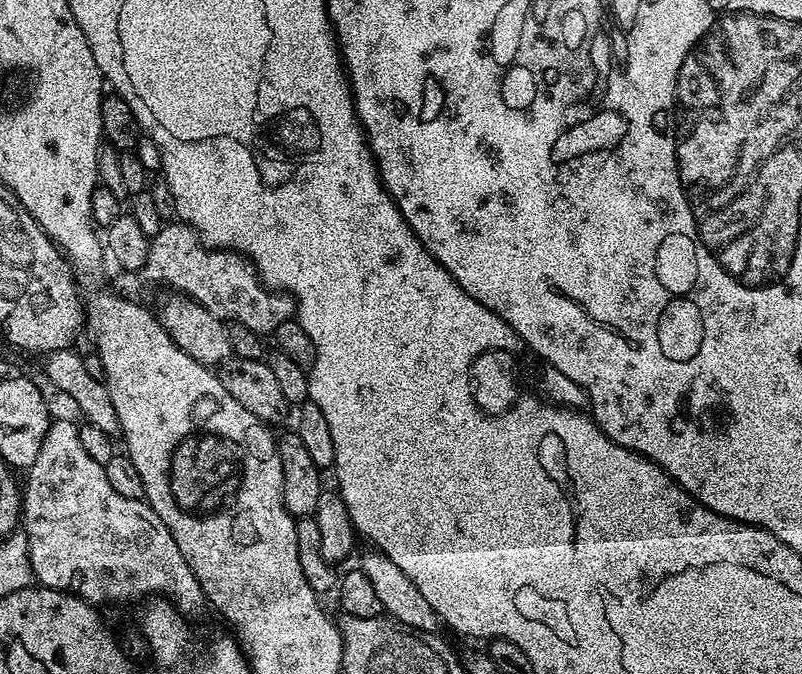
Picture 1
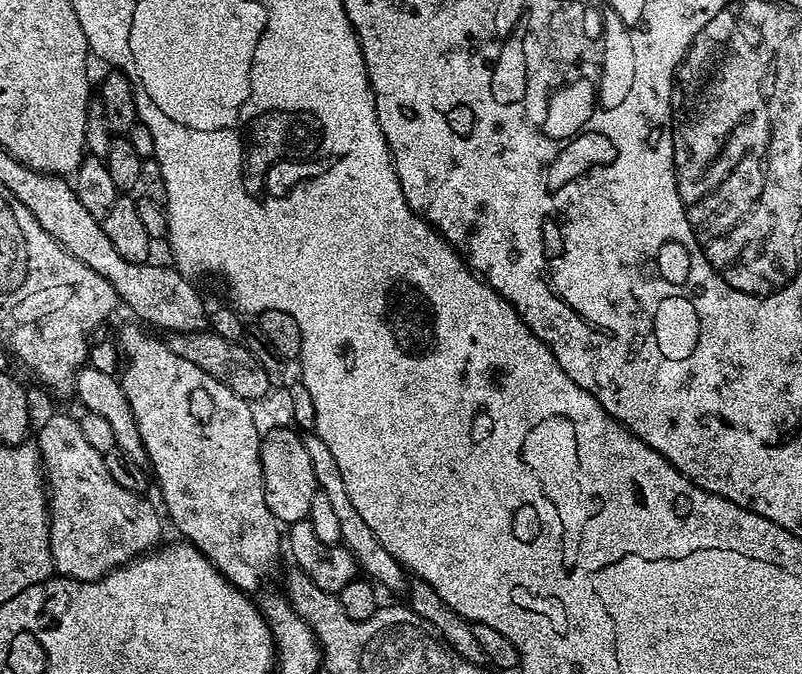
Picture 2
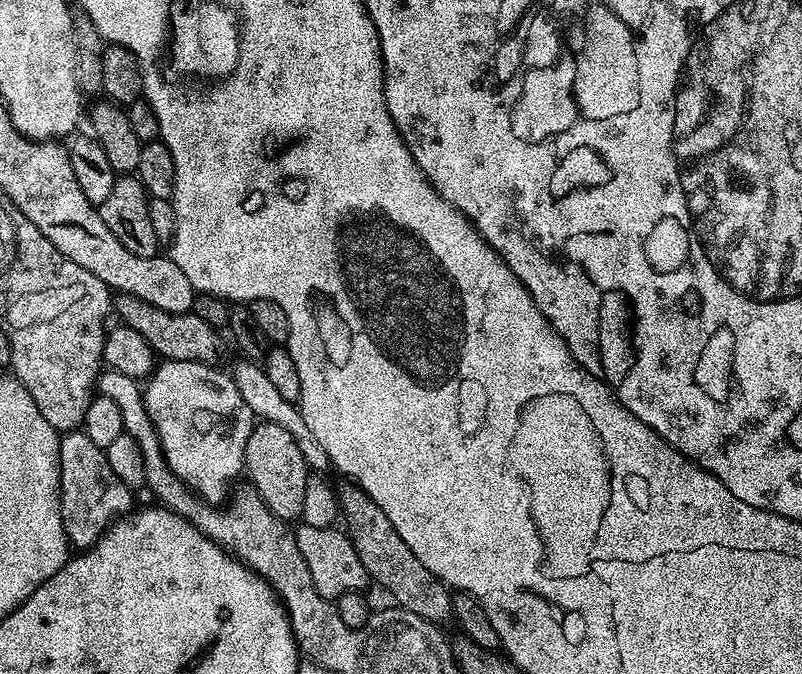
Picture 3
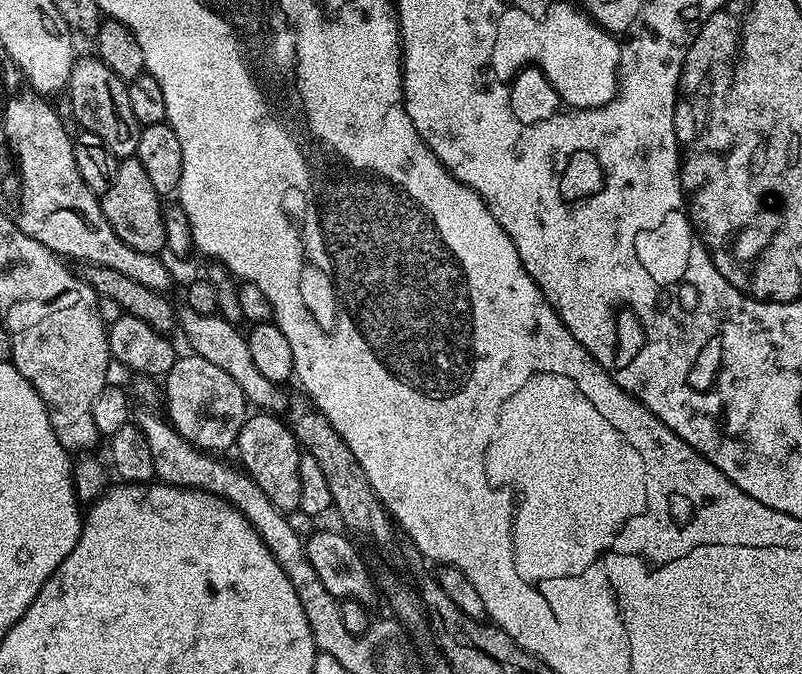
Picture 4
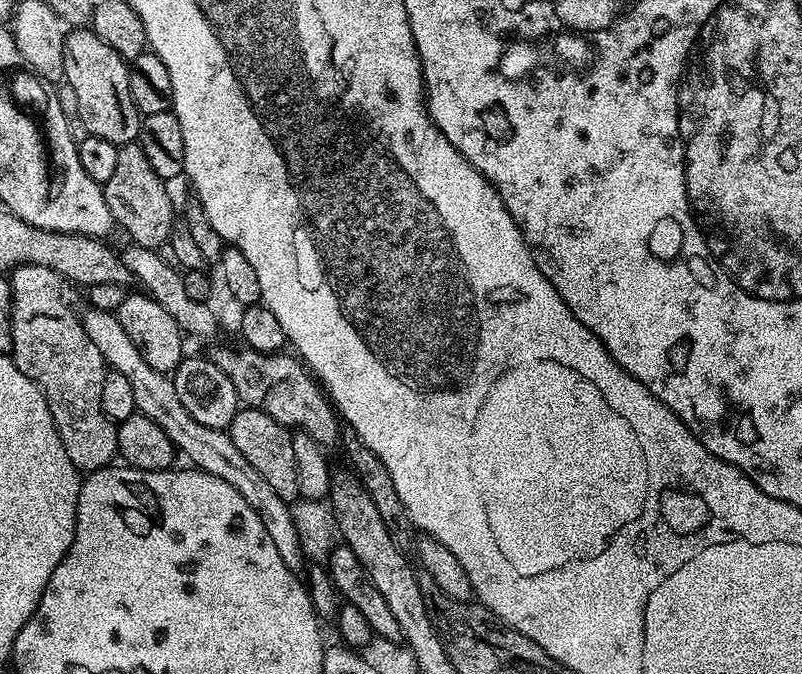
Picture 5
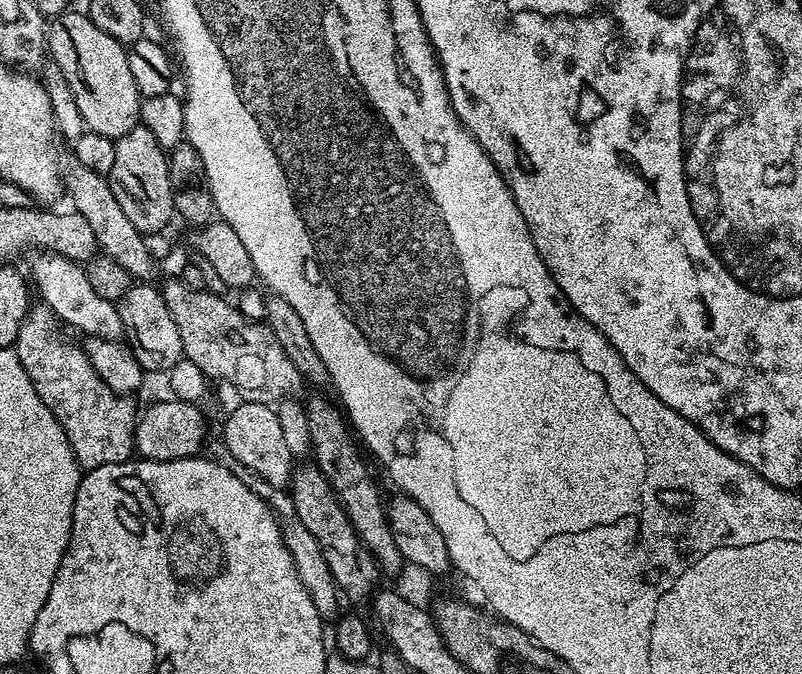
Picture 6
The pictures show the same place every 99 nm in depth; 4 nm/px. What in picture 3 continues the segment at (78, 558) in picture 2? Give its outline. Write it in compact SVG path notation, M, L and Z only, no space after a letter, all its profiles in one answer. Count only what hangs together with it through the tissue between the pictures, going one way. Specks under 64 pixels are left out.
M82 430L65 432L60 438L60 513L62 526L73 549L87 550L96 539L121 516L133 511L133 489L127 488L110 470L107 451L94 442Z

